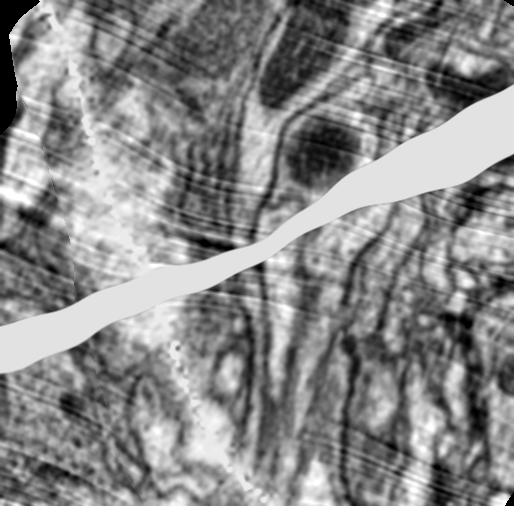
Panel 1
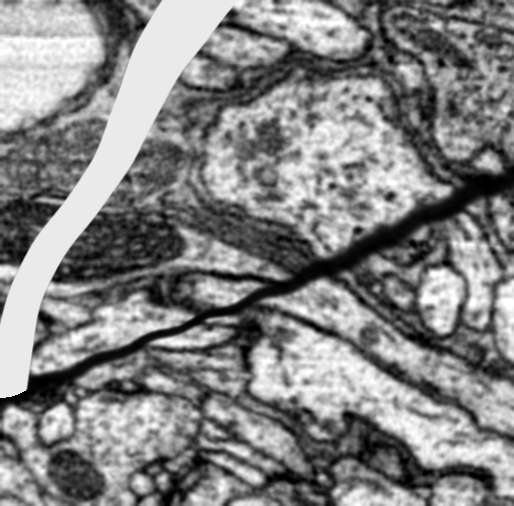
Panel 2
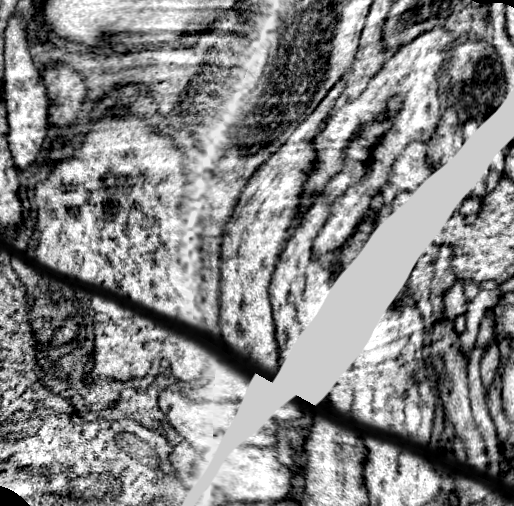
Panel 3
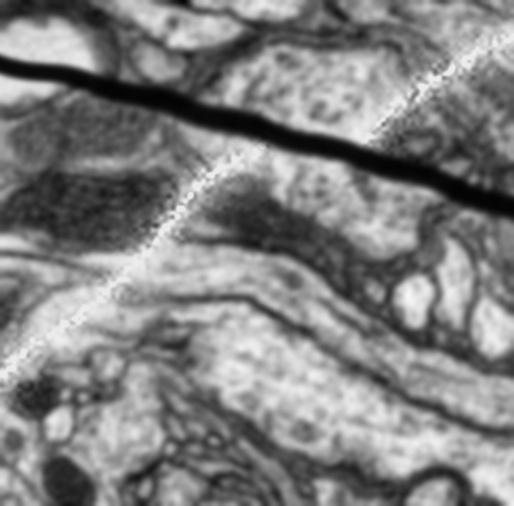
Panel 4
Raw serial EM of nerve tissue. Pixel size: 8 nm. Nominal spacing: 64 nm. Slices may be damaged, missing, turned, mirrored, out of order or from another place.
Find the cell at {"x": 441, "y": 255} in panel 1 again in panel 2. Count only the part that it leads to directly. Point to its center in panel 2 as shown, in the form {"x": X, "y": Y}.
{"x": 273, "y": 439}

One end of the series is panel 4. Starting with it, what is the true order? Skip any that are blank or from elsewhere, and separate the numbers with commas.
4, 3, 2, 1

